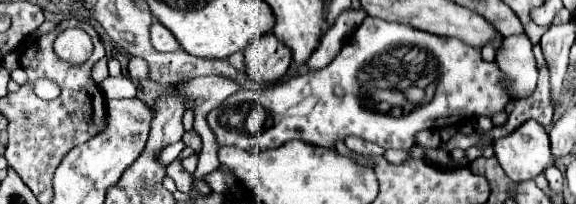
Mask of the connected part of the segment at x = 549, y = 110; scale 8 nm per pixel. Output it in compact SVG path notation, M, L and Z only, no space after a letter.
M534 45L534 59L536 59L536 67L538 67L538 85L536 85L534 93L526 99L518 99L516 103L510 103L506 125L494 127L490 133L486 133L488 137L494 137L494 139L504 137L506 133L512 133L514 129L518 129L528 119L534 119L540 125L550 127L552 113L554 113L554 101L552 101L552 93L550 93L550 73L548 73L540 45Z

